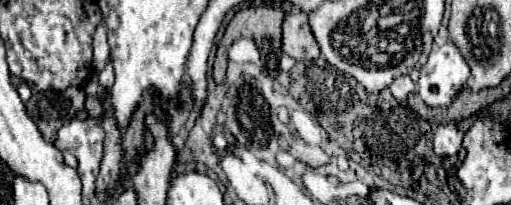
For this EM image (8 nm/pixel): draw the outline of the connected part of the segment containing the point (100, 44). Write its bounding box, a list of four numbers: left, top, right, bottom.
[93,24,109,72]

